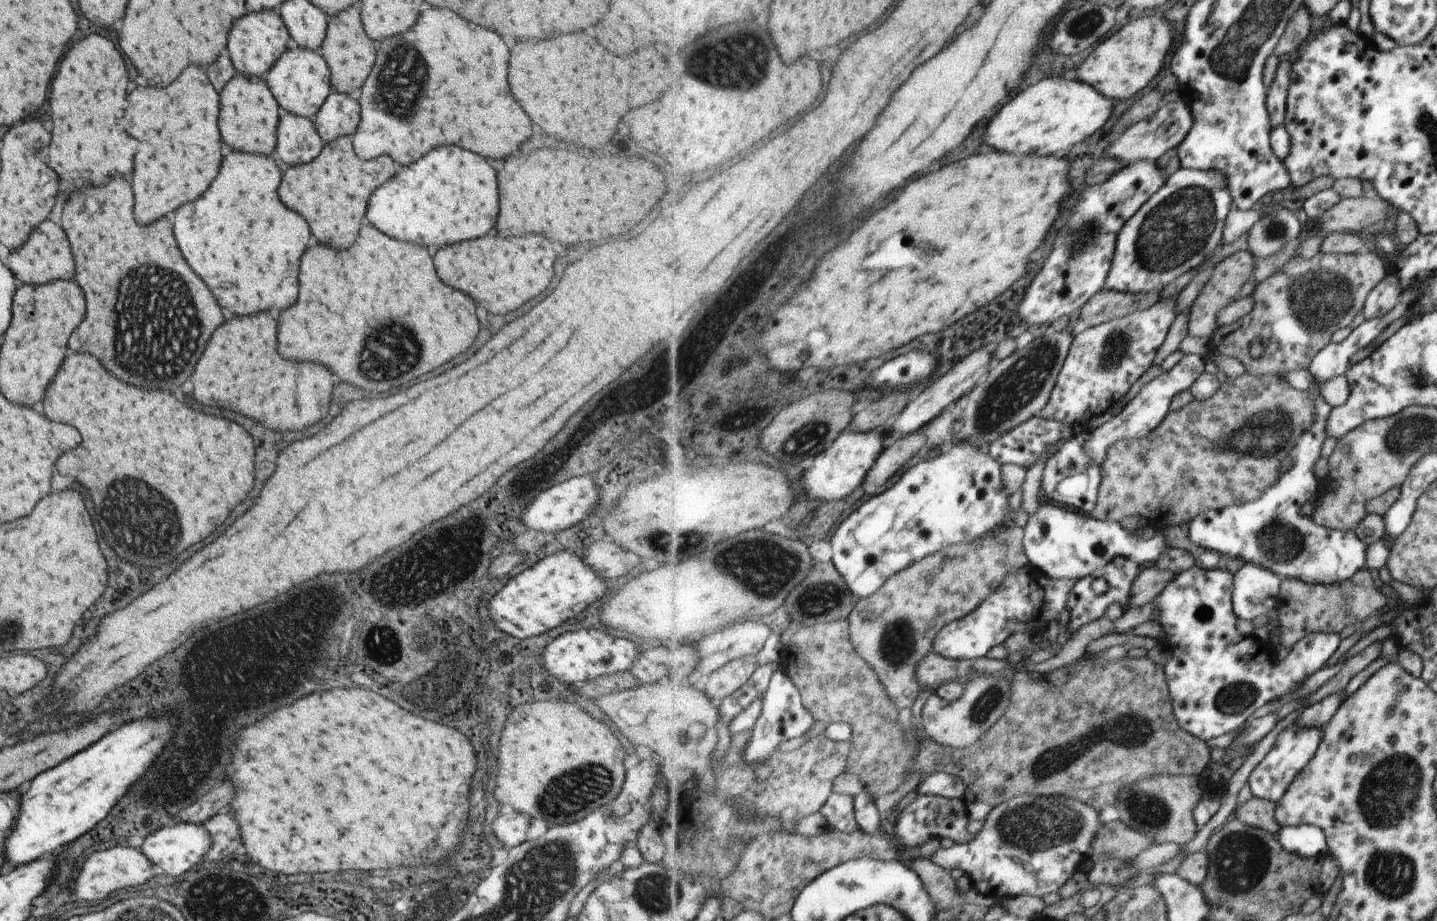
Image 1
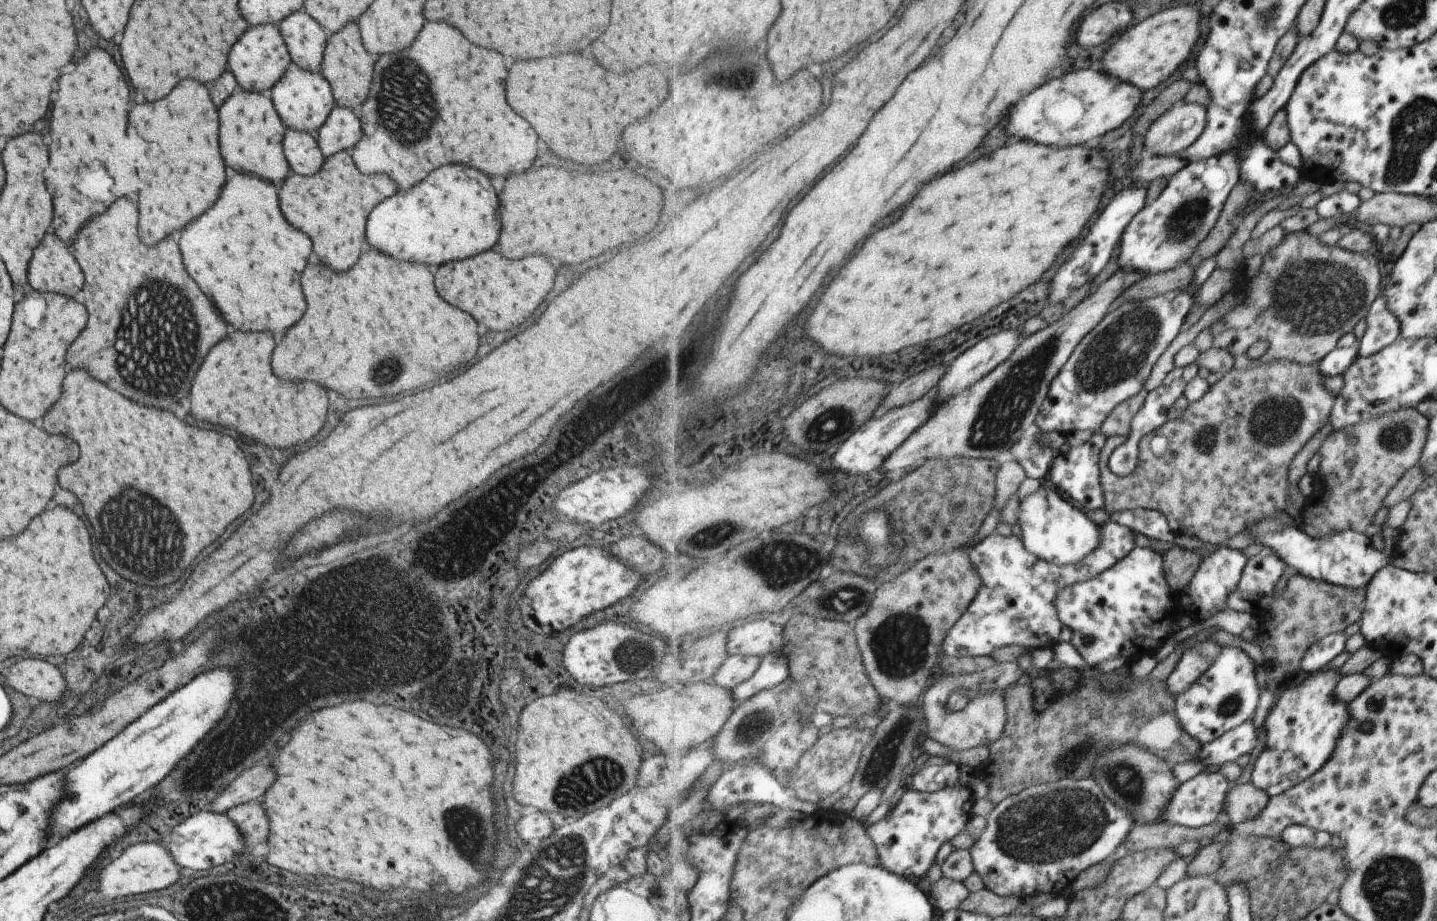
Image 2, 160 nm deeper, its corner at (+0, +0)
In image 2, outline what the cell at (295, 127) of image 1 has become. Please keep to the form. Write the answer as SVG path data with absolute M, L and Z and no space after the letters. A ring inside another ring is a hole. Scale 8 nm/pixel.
M286 129L282 138L282 151L289 168L301 176L315 174L324 158L319 152L315 135L293 129Z

